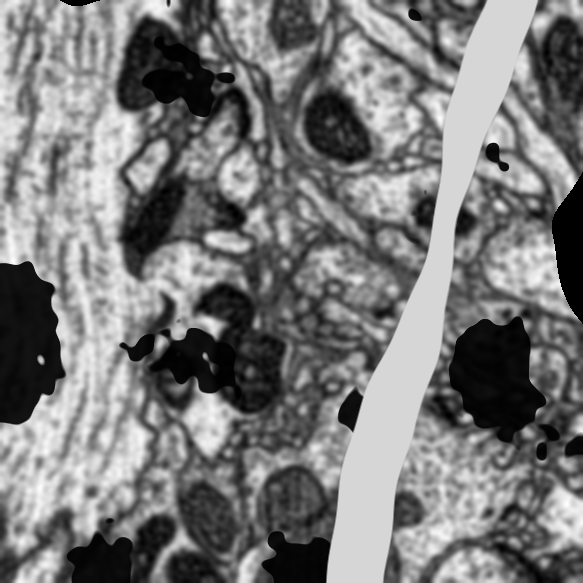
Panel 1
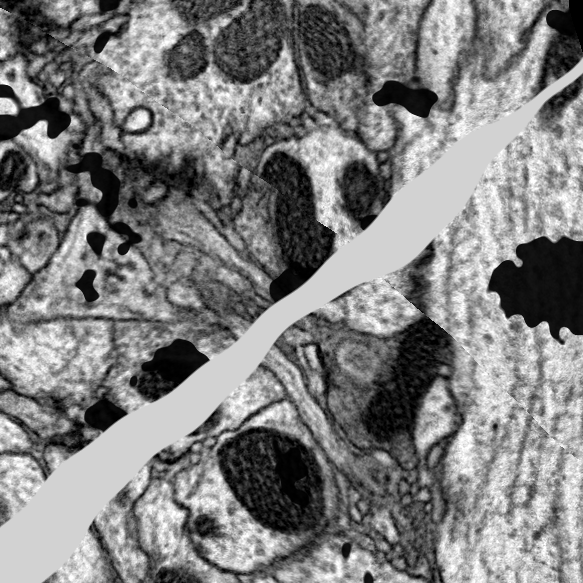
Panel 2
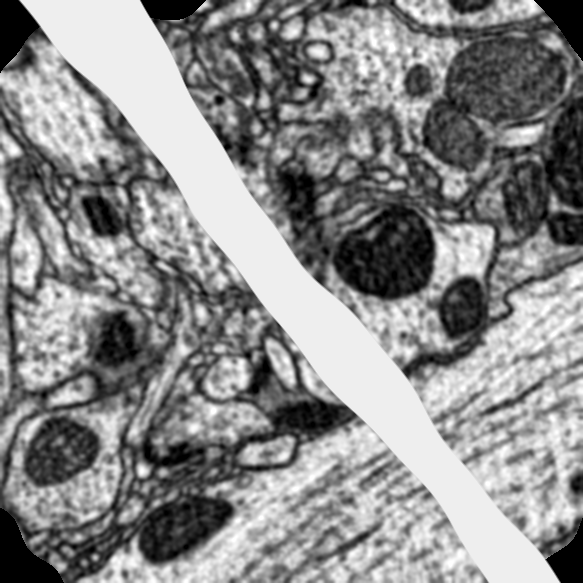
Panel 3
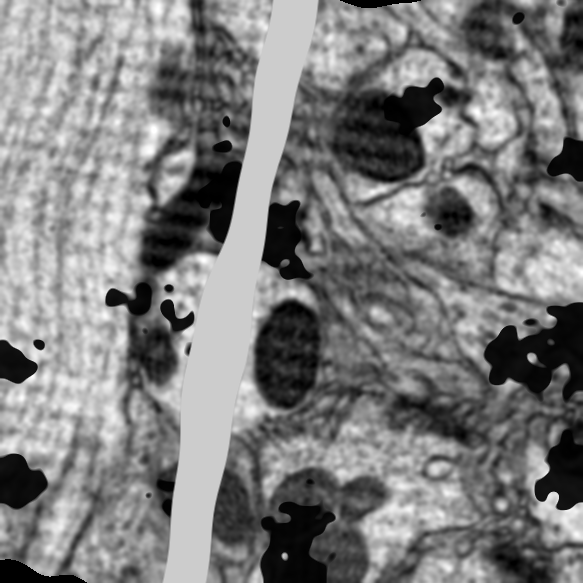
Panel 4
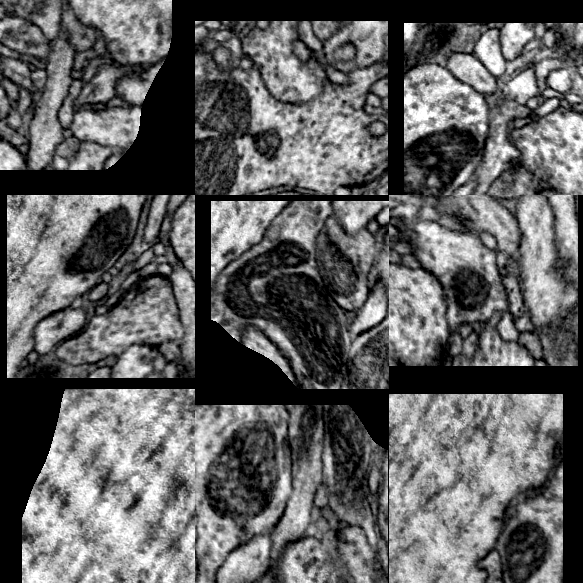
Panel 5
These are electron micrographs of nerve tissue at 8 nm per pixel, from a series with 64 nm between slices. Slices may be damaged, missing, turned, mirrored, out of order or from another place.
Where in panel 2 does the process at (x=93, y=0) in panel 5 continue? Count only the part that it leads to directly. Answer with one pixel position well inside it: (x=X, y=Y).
(x=58, y=365)

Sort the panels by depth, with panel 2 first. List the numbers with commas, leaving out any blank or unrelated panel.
2, 4, 1, 3, 5

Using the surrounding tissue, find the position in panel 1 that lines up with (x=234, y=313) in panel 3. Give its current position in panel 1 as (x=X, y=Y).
(x=284, y=239)

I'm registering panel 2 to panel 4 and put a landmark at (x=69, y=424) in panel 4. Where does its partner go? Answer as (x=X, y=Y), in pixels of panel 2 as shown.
(x=462, y=109)

